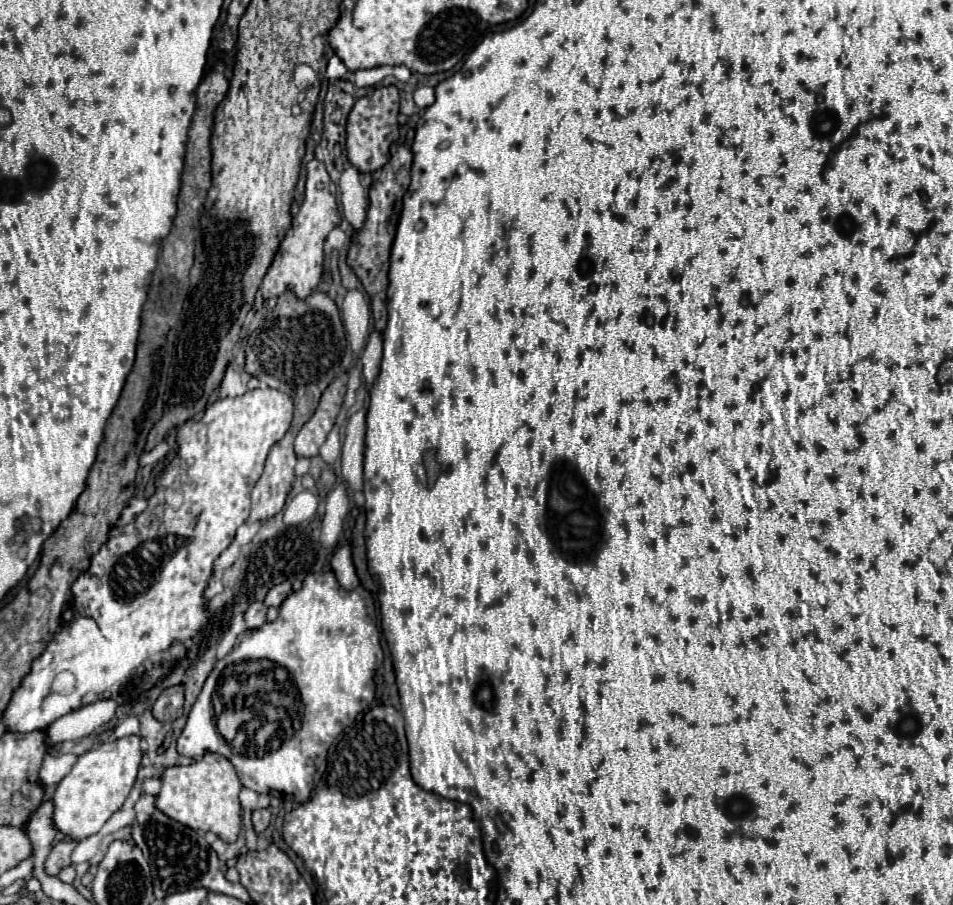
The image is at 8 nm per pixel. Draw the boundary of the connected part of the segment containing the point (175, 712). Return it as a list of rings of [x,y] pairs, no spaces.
[[[175,685],[165,689],[159,695],[159,699],[153,705],[153,717],[157,721],[165,723],[165,721],[175,721],[179,717],[179,709],[183,707],[183,701],[185,701],[183,689],[185,689],[183,685]]]

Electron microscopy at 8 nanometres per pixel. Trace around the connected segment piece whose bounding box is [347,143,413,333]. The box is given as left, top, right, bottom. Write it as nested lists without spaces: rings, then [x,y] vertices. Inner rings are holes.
[[[391,145],[391,161],[377,173],[373,173],[373,183],[369,189],[369,209],[367,219],[361,229],[353,231],[351,247],[347,253],[347,265],[355,271],[359,281],[363,283],[367,295],[371,297],[371,313],[375,331],[383,331],[387,323],[387,307],[385,307],[385,293],[387,293],[387,271],[389,271],[389,253],[395,239],[399,215],[401,215],[401,201],[409,187],[409,173],[411,173],[413,155],[405,145]]]

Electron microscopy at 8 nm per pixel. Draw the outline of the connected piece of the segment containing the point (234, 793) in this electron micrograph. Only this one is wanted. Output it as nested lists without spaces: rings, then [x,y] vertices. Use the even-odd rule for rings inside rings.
[[[207,753],[201,761],[195,761],[187,767],[169,767],[165,769],[163,789],[157,797],[157,807],[171,819],[191,827],[217,833],[223,841],[235,843],[241,827],[241,805],[237,817],[237,803],[241,781],[233,769],[233,765],[219,753]],[[239,819],[239,823],[237,823]]]

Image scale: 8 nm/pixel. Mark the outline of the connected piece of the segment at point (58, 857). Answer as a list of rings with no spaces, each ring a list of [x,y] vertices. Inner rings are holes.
[[[65,837],[59,843],[55,843],[53,849],[51,849],[51,853],[49,853],[49,857],[47,857],[47,861],[45,861],[45,871],[49,875],[57,875],[63,867],[71,865],[69,857],[71,857],[75,845],[77,845],[77,841],[71,839],[71,837]]]

